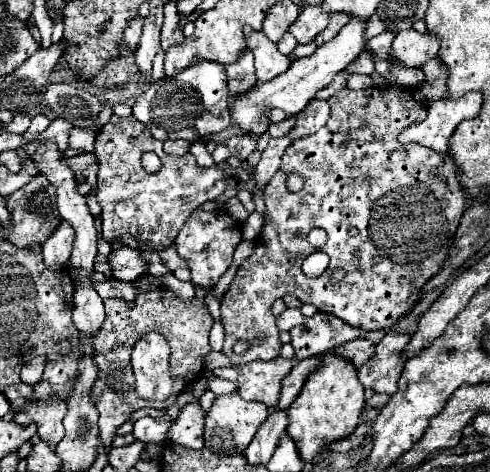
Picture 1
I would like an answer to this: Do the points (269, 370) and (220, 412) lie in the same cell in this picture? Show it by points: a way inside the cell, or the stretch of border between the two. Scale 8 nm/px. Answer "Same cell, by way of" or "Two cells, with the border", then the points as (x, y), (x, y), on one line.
Two cells, with the border (237, 392), (243, 399), (245, 399), (245, 401), (260, 401), (261, 403), (264, 403), (265, 405), (267, 405), (268, 410), (270, 411)

